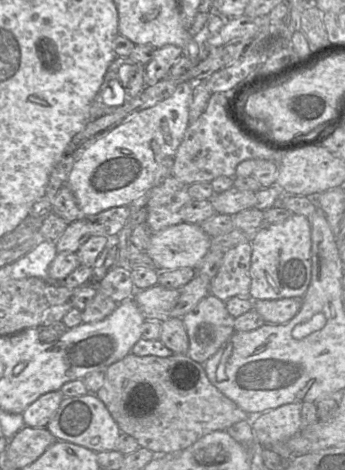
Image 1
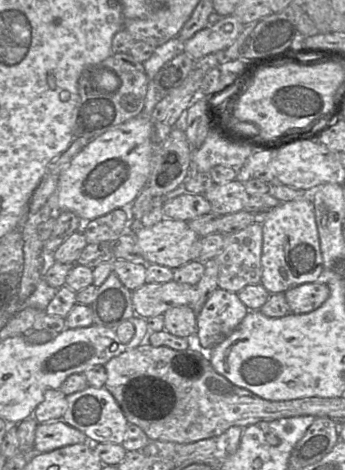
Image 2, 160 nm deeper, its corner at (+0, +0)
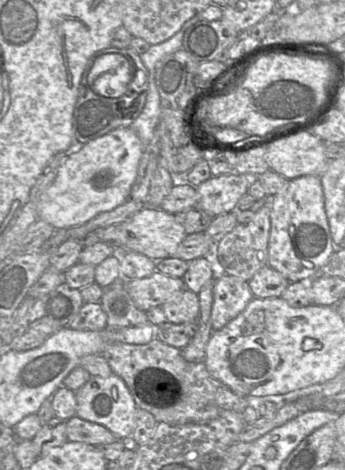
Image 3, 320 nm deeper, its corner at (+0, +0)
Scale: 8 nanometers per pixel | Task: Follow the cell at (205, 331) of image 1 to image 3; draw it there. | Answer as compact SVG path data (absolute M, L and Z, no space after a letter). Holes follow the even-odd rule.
M226 274L215 280L211 309L213 331L222 329L243 312L253 297L247 281Z

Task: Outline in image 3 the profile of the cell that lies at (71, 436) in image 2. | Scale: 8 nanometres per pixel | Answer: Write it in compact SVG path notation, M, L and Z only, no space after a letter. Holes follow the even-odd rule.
M76 415L66 421L66 436L67 441L83 442L97 447L120 440L106 427Z

